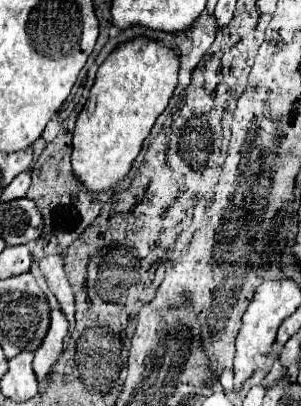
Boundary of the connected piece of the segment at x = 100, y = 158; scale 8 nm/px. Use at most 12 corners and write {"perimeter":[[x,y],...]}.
{"perimeter":[[146,37],[100,65],[74,129],[88,191],[128,175],[176,89]]}

